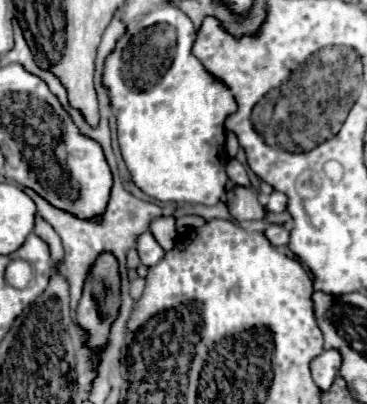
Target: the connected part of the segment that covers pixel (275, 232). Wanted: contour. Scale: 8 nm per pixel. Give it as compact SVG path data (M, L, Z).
M268 224L264 228L264 236L270 240L272 246L286 246L290 240L290 232L282 226L276 226L276 224Z

